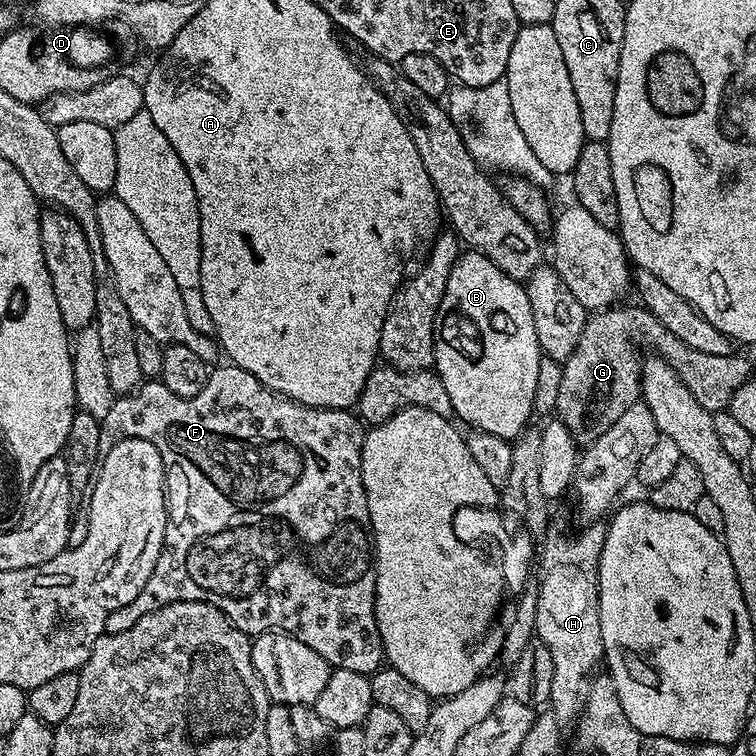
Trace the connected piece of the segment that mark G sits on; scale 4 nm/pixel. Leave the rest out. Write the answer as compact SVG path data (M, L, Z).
M622 307L593 311L585 319L584 329L570 358L563 361L562 386L558 386L555 415L563 431L568 431L565 433L577 445L594 443L610 430L610 426L614 426L614 422L618 422L618 418L622 418L622 414L626 414L630 405L637 403L642 392L640 351L643 348L657 352L655 355L676 371L677 378L705 410L713 413L727 409L734 390L750 375L746 357L739 354L719 356L696 350L670 334L670 330L666 330L666 326L662 326L647 308Z

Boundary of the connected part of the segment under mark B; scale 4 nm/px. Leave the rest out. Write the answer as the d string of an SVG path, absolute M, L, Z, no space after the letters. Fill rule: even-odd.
M468 250L456 257L456 263L450 270L450 278L446 282L446 290L440 299L440 305L436 311L436 327L434 329L436 346L434 349L434 371L446 386L446 394L450 394L450 402L455 419L465 420L472 424L473 429L498 434L498 438L506 441L516 439L517 433L525 427L534 414L534 386L538 386L538 362L541 358L540 343L534 330L534 314L530 310L530 298L528 289L519 280L509 276L503 268L500 268L489 256L485 256L480 250Z

